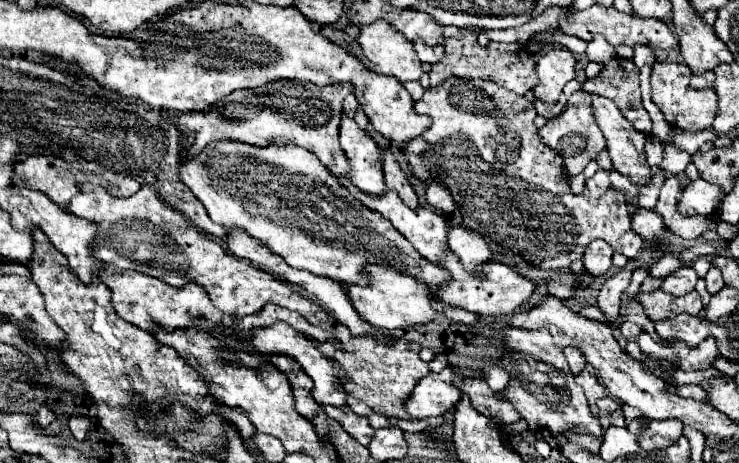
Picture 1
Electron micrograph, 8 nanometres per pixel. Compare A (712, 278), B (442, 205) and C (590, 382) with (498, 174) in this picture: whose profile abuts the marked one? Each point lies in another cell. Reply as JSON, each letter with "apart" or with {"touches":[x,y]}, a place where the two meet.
{"A":"apart","B":{"touches":[448,191]},"C":"apart"}

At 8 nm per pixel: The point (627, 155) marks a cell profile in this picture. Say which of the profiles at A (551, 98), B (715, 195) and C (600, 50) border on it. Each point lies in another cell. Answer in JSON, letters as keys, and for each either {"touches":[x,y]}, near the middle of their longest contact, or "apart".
{"A":"apart","B":"apart","C":"apart"}

